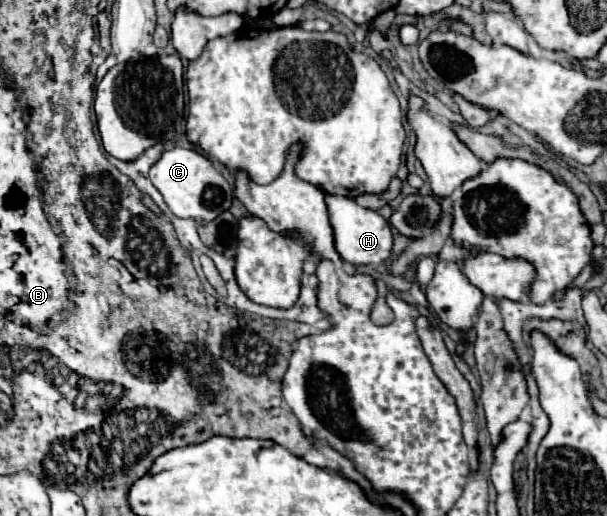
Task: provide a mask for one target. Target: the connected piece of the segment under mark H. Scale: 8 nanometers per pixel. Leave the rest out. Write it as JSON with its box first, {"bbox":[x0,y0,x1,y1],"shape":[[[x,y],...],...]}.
{"bbox":[327,195,393,265],"shape":[[[327,195],[327,207],[331,215],[331,225],[335,231],[335,247],[343,261],[351,265],[381,265],[385,259],[391,257],[393,249],[393,233],[391,225],[371,209],[365,209],[355,203],[355,199]]]}

